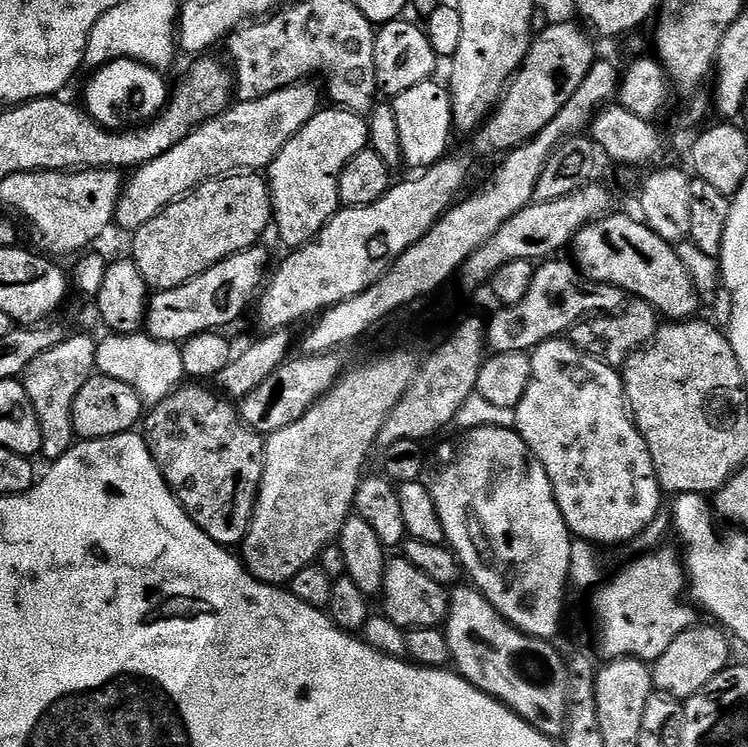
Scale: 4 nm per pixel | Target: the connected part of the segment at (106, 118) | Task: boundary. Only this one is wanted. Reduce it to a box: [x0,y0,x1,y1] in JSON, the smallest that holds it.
[83,60,170,130]

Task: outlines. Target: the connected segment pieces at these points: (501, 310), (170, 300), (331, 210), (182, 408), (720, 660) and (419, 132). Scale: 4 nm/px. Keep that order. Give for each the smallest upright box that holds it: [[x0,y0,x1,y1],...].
[[486,258,626,353],[146,246,268,345],[266,106,369,250],[142,382,266,550],[651,627,732,702],[391,79,454,170]]

